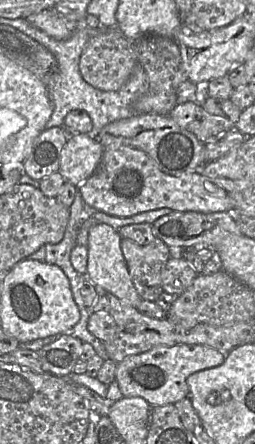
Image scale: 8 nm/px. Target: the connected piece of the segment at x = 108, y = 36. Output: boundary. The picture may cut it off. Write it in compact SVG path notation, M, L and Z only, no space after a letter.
M100 28L83 49L79 61L79 71L83 79L92 87L105 91L117 91L128 80L138 64L135 45L115 28Z

